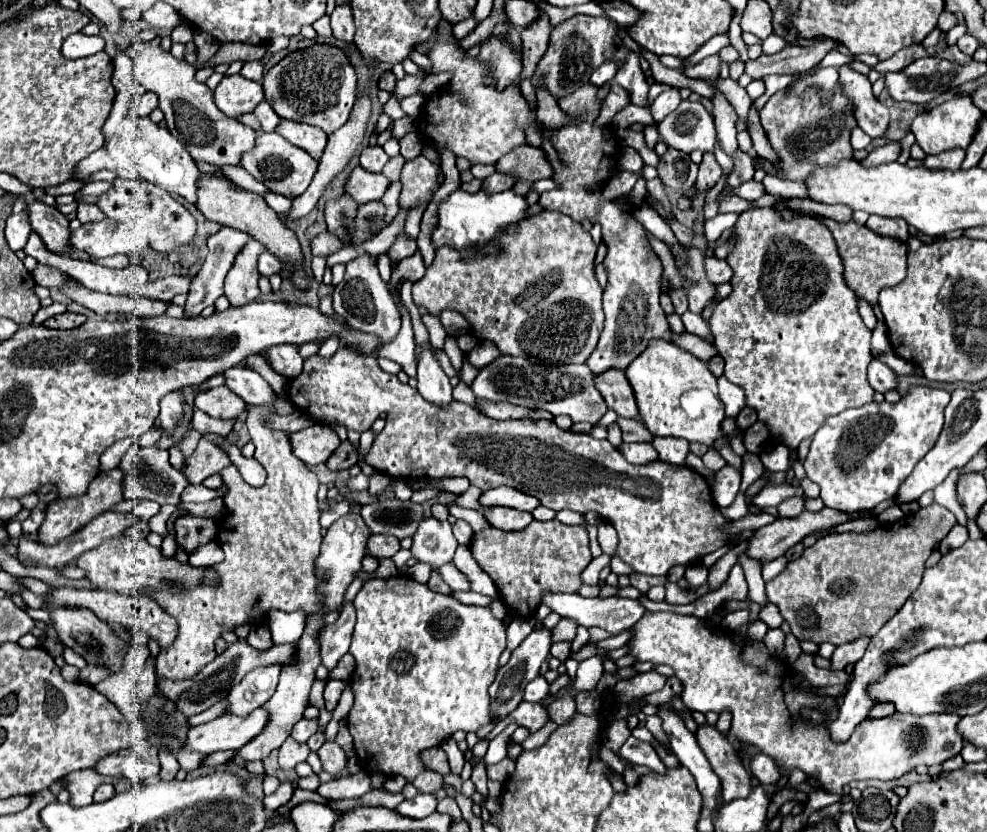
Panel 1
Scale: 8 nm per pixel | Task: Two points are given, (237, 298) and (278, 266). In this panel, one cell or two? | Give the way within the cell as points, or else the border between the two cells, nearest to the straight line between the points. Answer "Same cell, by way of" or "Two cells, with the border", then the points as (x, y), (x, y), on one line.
Two cells, with the border (261, 275), (257, 268), (257, 262), (260, 258), (260, 255), (262, 253), (267, 252)

